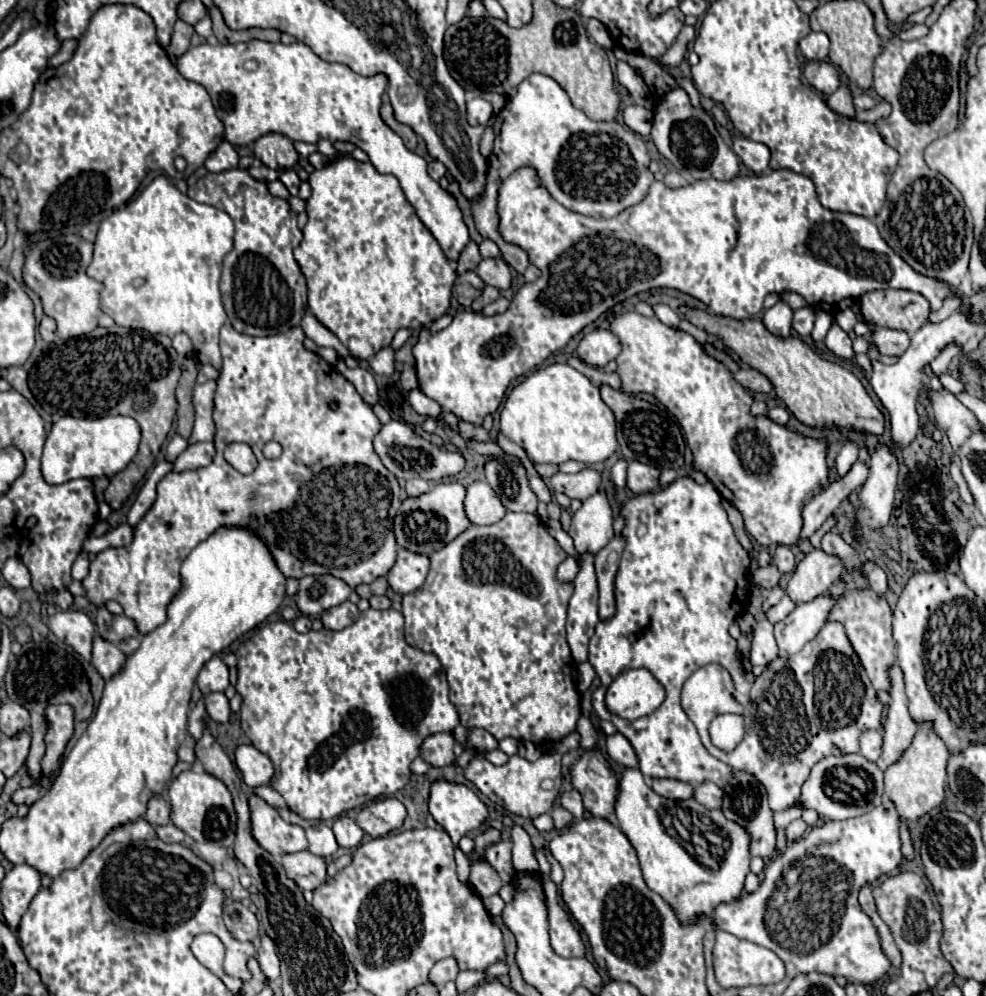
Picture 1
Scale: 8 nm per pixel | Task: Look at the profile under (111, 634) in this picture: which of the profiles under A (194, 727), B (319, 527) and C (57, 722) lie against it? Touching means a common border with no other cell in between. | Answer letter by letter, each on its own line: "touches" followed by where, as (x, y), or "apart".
A: apart
B: touches (133, 623)
C: apart

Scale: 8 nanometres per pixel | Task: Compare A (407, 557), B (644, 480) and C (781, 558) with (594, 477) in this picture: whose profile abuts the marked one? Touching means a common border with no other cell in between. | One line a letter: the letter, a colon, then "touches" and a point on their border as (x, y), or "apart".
A: apart
B: apart
C: apart

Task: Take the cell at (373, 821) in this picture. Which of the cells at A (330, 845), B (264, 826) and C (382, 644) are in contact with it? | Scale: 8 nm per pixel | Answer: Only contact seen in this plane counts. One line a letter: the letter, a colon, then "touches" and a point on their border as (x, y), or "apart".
A: apart
B: apart
C: touches (375, 799)

